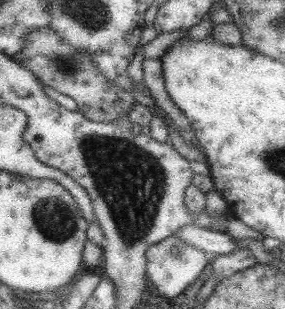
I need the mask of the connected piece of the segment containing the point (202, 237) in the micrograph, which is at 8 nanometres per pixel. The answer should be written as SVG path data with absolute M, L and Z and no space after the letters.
M184 224L172 236L200 249L208 256L228 254L228 252L234 252L238 248L234 238L229 237L227 233L197 228L194 224Z

